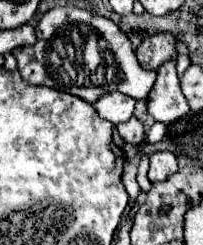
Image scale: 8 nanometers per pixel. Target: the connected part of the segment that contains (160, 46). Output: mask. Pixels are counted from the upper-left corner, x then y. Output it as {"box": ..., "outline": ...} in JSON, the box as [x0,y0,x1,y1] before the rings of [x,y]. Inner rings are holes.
{"box":[136,32,178,72],"outline":[[[160,32],[154,34],[146,40],[142,40],[142,44],[136,50],[138,62],[142,64],[142,68],[146,70],[154,70],[158,72],[158,68],[166,62],[166,60],[174,60],[178,58],[178,50],[176,50],[176,36],[170,32]]]}

